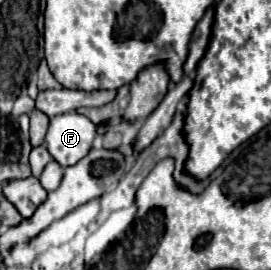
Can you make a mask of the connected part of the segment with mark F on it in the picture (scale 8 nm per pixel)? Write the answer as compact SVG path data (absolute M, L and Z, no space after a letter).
M68 112L54 116L46 134L46 148L50 156L62 166L74 166L90 150L96 136L96 126L82 114Z

